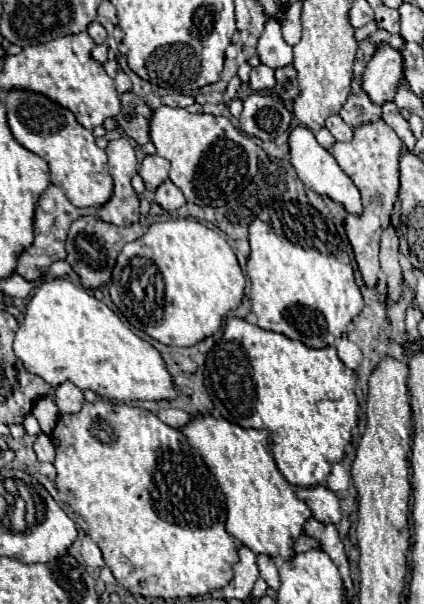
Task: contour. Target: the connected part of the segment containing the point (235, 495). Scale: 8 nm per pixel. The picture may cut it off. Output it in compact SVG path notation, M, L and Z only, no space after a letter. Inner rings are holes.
M194 414L180 430L188 444L200 452L226 496L226 530L256 554L282 556L284 560L290 560L294 556L292 546L302 534L312 512L296 498L294 486L288 484L276 468L268 444L268 432L240 428L238 424L214 418L212 414Z

